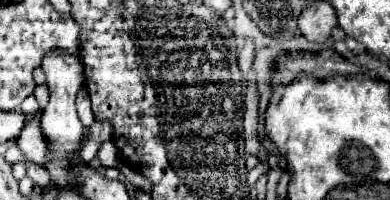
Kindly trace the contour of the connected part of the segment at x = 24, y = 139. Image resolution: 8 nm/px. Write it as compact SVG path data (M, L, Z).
M36 112L34 116L28 116L26 122L24 122L24 128L20 132L20 136L16 138L16 146L22 150L22 154L36 162L36 164L46 164L46 156L50 152L50 146L48 146L48 140L46 136L42 134L42 128L40 128L40 112Z

